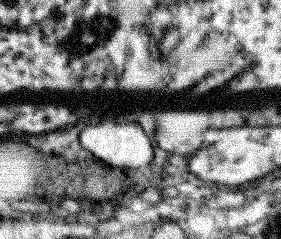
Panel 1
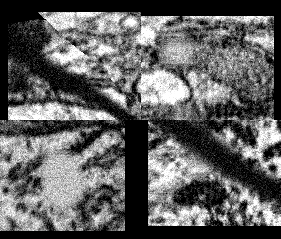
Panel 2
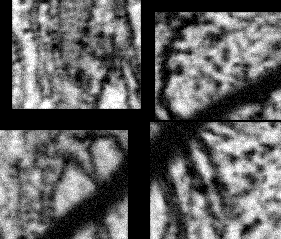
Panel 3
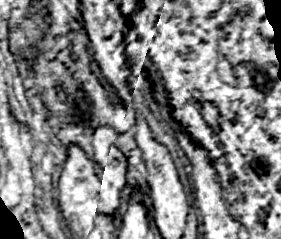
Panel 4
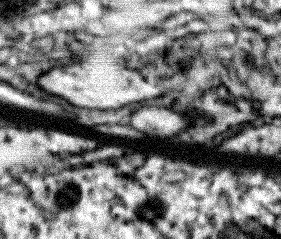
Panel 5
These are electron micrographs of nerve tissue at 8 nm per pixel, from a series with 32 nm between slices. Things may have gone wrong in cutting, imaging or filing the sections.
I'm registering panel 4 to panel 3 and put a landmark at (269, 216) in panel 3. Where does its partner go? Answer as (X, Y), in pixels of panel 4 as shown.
(280, 199)

